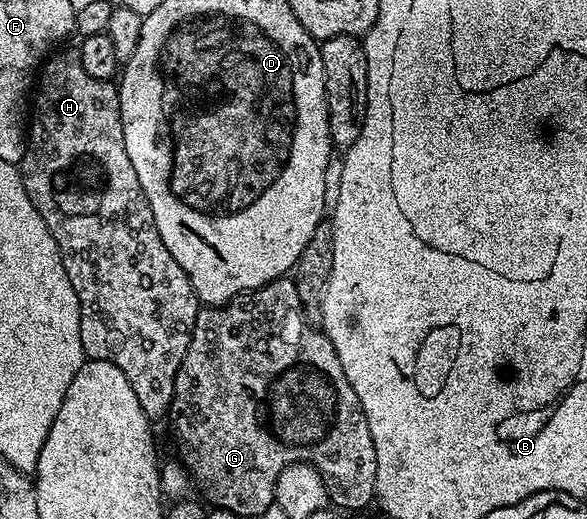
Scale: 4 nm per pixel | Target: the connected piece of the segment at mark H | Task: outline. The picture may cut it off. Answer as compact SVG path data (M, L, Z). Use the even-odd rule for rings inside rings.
M58 51L43 64L40 76L36 81L36 92L32 97L32 120L28 125L28 140L26 156L20 162L22 182L36 207L36 211L44 219L44 223L52 231L56 243L62 249L64 271L68 271L68 279L72 283L72 291L76 291L78 301L82 304L82 318L80 319L80 343L83 354L91 361L107 361L120 371L132 383L132 391L136 391L136 399L140 399L140 407L144 407L144 415L151 419L166 417L176 387L176 371L180 371L180 363L188 351L188 343L192 339L192 331L196 323L196 315L200 308L197 295L194 294L192 283L172 259L172 251L164 247L164 239L160 239L160 231L156 231L156 223L152 219L152 207L144 195L144 187L140 187L140 179L136 179L136 167L132 167L132 159L128 159L128 147L124 147L124 127L120 117L122 99L120 89L114 81L92 79L88 71L80 63L77 52L62 53Z

